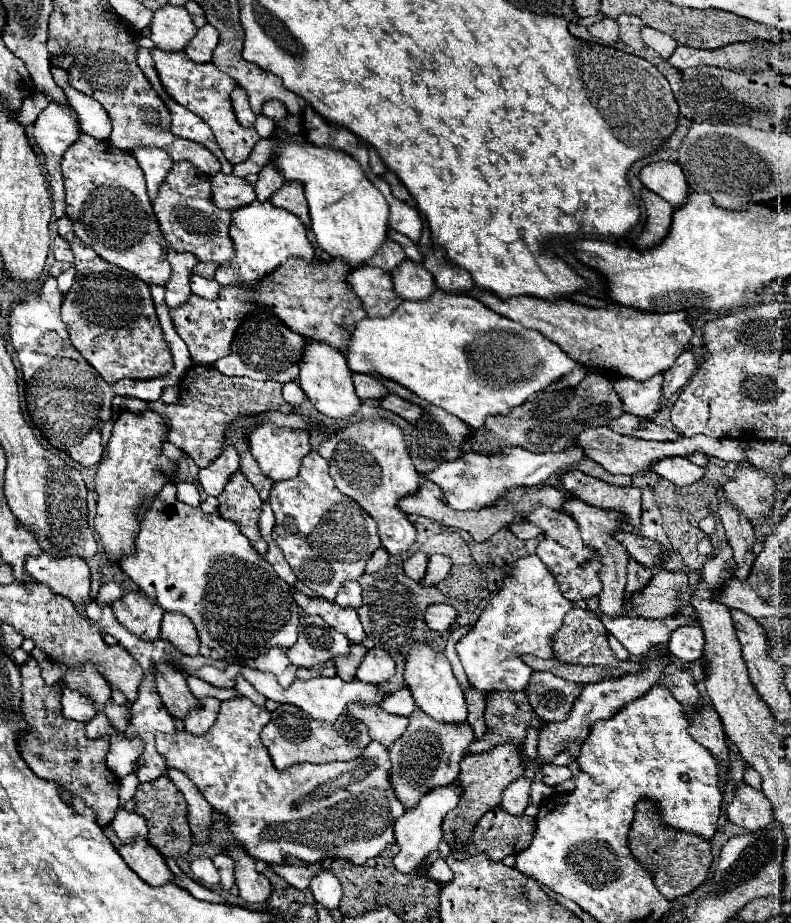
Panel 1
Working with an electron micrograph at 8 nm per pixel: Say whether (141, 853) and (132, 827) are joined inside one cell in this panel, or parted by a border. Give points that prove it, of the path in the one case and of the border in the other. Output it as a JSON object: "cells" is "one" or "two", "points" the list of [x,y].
{"cells":"two","points":[[118,841],[121,841],[123,844],[132,844],[135,840],[137,840],[137,838],[147,839]]}

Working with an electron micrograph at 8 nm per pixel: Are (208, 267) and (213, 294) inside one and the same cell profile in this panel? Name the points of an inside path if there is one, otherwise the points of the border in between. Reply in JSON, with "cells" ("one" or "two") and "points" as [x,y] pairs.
{"cells":"two","points":[[194,273],[198,274],[199,276],[202,276],[203,278],[208,278],[209,280],[214,279]]}

